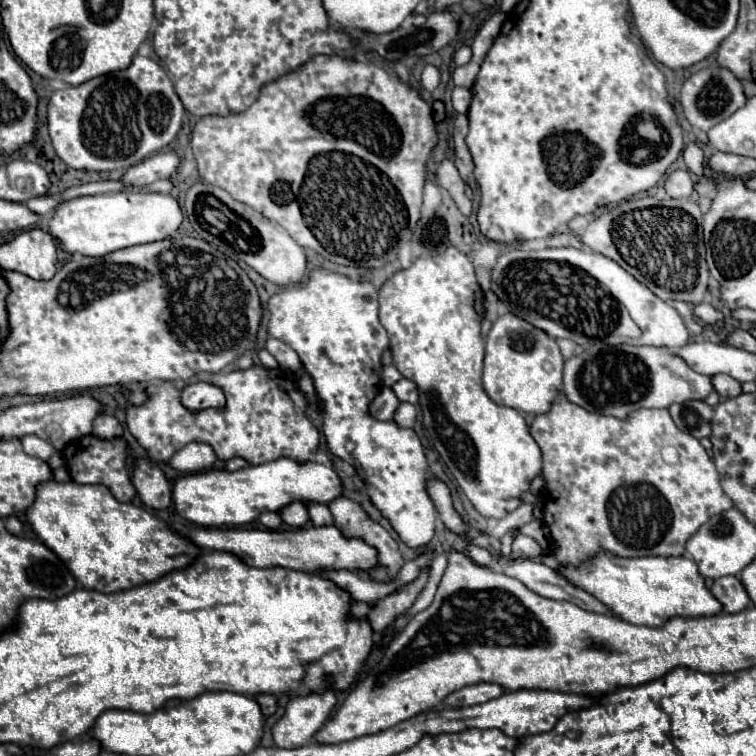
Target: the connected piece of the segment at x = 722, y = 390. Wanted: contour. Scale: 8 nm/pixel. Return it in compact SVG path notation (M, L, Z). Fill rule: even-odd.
M714 375L712 385L714 385L714 391L718 391L722 397L736 397L742 393L740 383L730 375Z

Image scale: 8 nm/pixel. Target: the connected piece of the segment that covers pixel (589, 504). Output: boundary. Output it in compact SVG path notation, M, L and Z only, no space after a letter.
M558 395L552 409L544 415L538 415L530 425L530 435L538 443L542 451L542 477L544 477L544 491L546 491L546 505L544 505L544 525L552 533L554 539L554 555L560 563L578 565L582 559L594 555L600 549L612 551L620 557L642 557L642 555L662 555L662 557L680 557L684 555L684 543L704 525L712 515L718 515L720 511L732 509L734 503L728 499L728 495L720 487L720 477L716 471L714 461L708 457L706 449L700 445L700 441L684 431L680 431L668 413L668 409L640 409L628 415L628 419L616 419L606 415L588 413L582 407L570 403L564 395Z

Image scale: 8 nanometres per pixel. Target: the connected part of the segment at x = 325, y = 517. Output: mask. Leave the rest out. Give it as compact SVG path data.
M308 503L308 513L310 519L316 527L324 527L324 525L332 525L332 513L328 511L326 505L318 505L318 503Z

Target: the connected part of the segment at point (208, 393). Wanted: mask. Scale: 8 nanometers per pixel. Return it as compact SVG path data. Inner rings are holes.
M204 381L186 383L182 391L182 403L192 411L200 411L206 407L224 407L224 401L224 393L218 387Z

